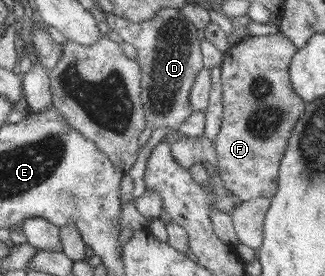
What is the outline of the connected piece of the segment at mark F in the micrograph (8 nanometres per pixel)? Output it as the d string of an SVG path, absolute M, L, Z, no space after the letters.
M281 32L249 36L225 51L220 65L222 123L214 144L225 192L232 192L240 202L258 196L272 198L277 192L280 162L291 130L306 108L293 90L288 71L297 51Z

